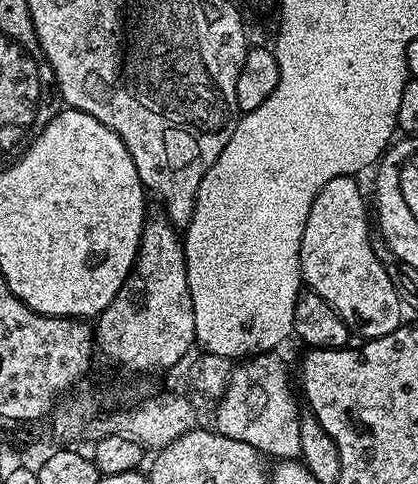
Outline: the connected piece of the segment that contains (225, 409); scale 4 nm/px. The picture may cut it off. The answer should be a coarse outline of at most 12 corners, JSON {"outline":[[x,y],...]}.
{"outline":[[274,352],[231,371],[214,430],[301,456],[299,405]]}

